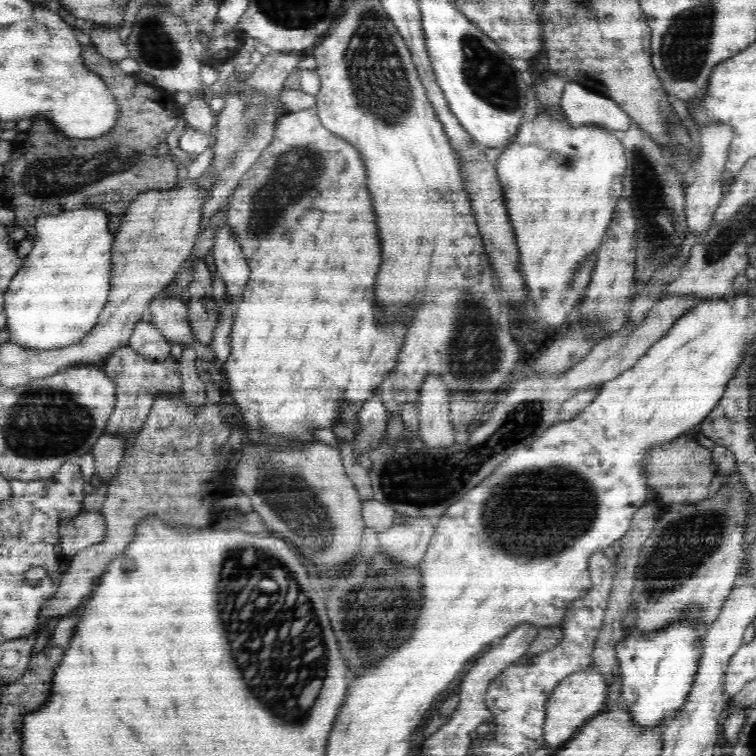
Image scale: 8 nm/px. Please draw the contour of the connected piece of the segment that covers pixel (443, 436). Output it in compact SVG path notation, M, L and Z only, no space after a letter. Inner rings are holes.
M428 374L420 388L419 430L423 445L428 448L452 446L454 430L450 421L450 392L435 374Z

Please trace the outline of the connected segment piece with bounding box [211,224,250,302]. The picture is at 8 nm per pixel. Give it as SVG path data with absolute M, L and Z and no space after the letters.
M228 224L220 226L214 234L212 252L217 273L225 282L225 292L232 302L242 298L242 290L250 280L250 267L243 250L229 231Z

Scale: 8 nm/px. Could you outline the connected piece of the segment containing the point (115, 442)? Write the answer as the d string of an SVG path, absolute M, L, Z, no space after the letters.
M114 435L100 437L91 448L90 454L96 461L96 479L103 482L112 481L117 475L120 464L125 456L125 438Z

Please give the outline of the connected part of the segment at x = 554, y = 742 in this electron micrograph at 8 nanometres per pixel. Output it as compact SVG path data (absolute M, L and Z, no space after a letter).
M593 665L586 669L566 676L547 698L543 737L546 747L553 751L566 744L585 722L605 708L608 684Z

